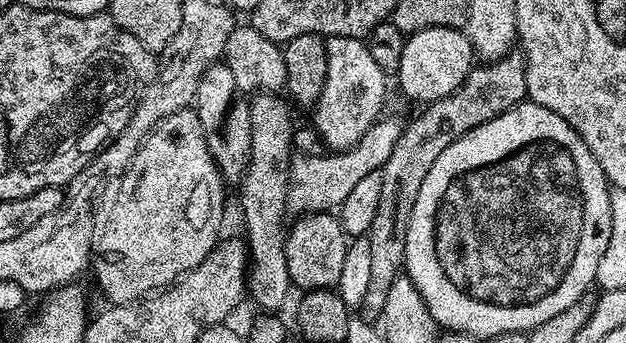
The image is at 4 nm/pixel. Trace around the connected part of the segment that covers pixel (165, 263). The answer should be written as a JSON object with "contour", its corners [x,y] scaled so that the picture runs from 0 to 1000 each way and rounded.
{"contour":[[[297,318],[281,324],[267,341],[260,341],[260,353],[254,353],[254,364],[248,364],[243,388],[232,402],[228,423],[216,446],[209,481],[196,504],[196,516],[187,525],[184,554],[173,583],[173,592],[176,589],[174,606],[171,606],[173,592],[166,606],[166,615],[169,612],[168,638],[165,615],[165,636],[160,641],[158,671],[152,685],[145,752],[145,793],[149,790],[150,808],[155,810],[157,843],[174,869],[173,880],[181,889],[220,880],[281,825],[296,793],[316,778],[339,738],[340,723],[350,706],[350,688],[347,682],[353,673],[353,624],[359,615],[359,554],[363,554],[363,536],[355,522],[353,496],[347,490],[343,469],[337,458],[337,446],[331,434],[331,411],[327,408],[327,391],[321,373],[321,356],[318,353],[313,321]]]}

